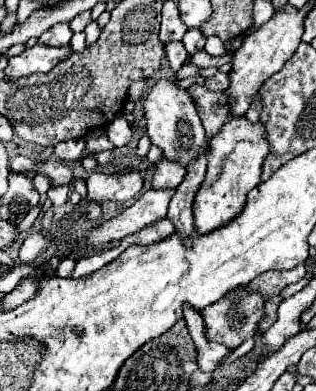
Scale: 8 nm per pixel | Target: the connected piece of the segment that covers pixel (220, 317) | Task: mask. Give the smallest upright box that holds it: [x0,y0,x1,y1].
[202,288,264,350]

